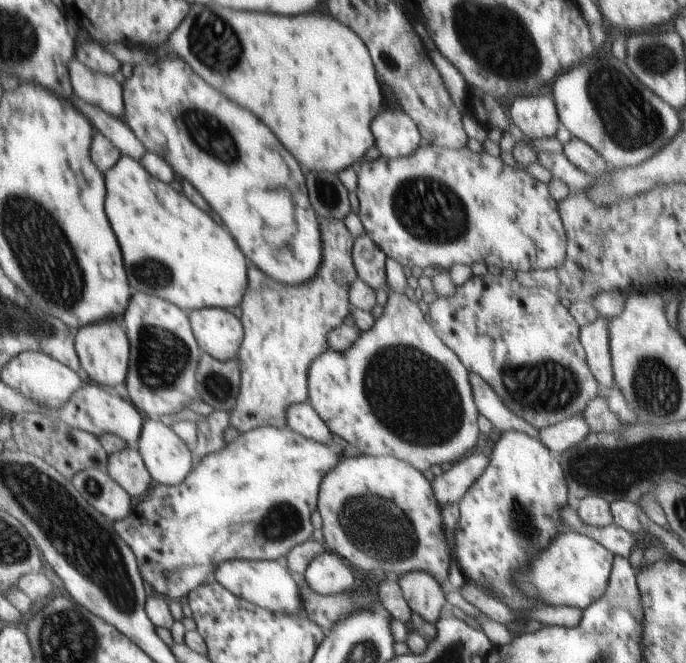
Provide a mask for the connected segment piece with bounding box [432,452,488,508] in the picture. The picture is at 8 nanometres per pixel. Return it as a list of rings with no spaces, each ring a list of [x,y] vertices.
[[[473,453],[452,465],[450,470],[434,477],[434,493],[440,508],[449,504],[459,504],[467,490],[488,466],[488,457]]]

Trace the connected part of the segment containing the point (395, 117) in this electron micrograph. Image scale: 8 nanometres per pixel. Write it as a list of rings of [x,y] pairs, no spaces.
[[[387,109],[370,122],[374,146],[382,157],[397,159],[410,156],[420,147],[422,131],[404,111]]]

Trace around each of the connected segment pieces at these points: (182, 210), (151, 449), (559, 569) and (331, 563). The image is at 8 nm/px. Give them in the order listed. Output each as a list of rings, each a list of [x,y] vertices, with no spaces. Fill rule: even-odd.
[[[124,155],[106,176],[109,188],[107,213],[123,245],[128,272],[132,272],[132,286],[136,290],[172,301],[189,313],[206,307],[241,306],[250,287],[250,260],[228,228],[220,222],[217,224],[186,192],[182,194],[156,178],[136,157]]]
[[[149,418],[139,449],[157,484],[182,484],[195,469],[192,447],[166,422]]]
[[[564,529],[536,554],[536,560],[532,560],[532,568],[528,568],[528,572],[516,576],[515,584],[536,604],[551,607],[566,605],[584,610],[607,592],[612,566],[614,553],[611,550],[588,534]]]
[[[334,551],[316,557],[305,578],[308,586],[323,595],[343,593],[354,584],[348,559]]]

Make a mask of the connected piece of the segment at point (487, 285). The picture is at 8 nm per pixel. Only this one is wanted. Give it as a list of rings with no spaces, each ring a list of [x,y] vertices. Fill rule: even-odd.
[[[490,273],[473,275],[456,287],[454,296],[436,296],[429,310],[438,335],[455,351],[470,373],[483,377],[512,412],[538,430],[576,415],[582,416],[588,404],[601,394],[601,386],[587,364],[586,349],[579,339],[582,328],[560,304],[558,295],[544,287],[524,288],[516,279],[508,280],[504,275],[500,278]]]

